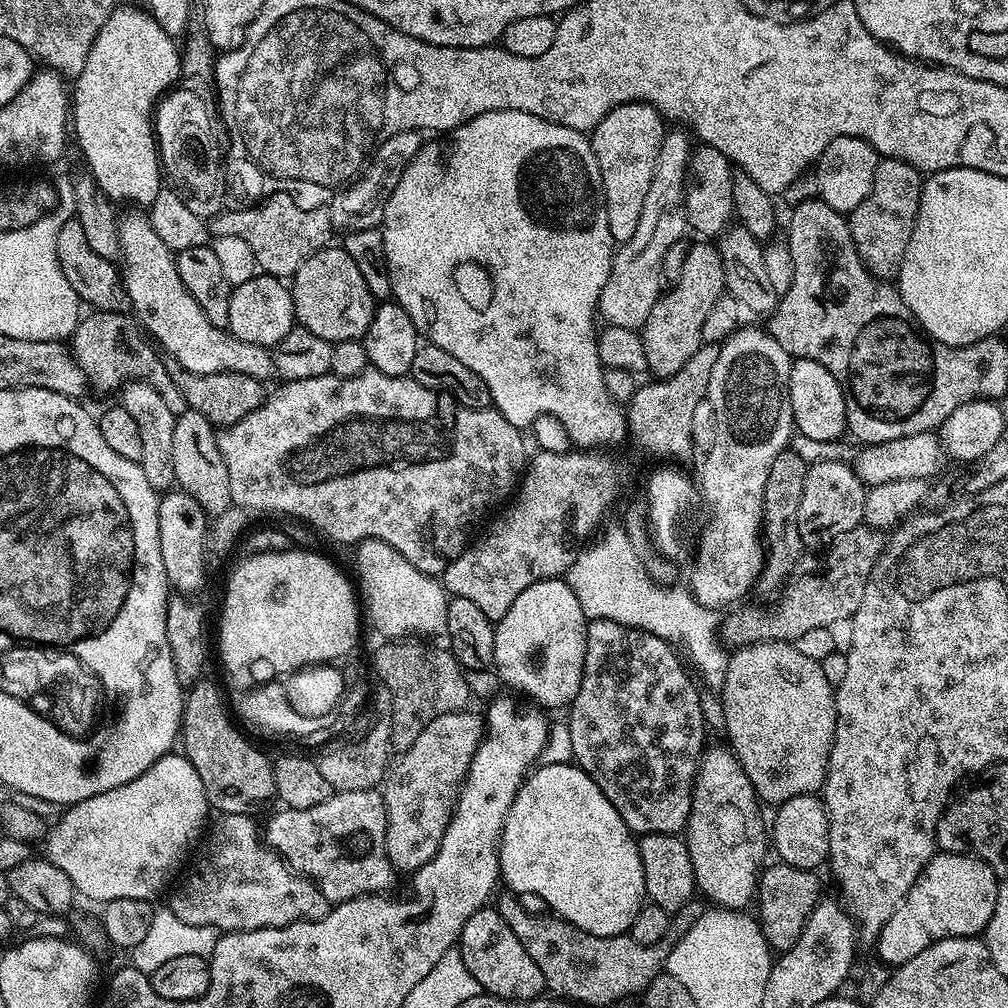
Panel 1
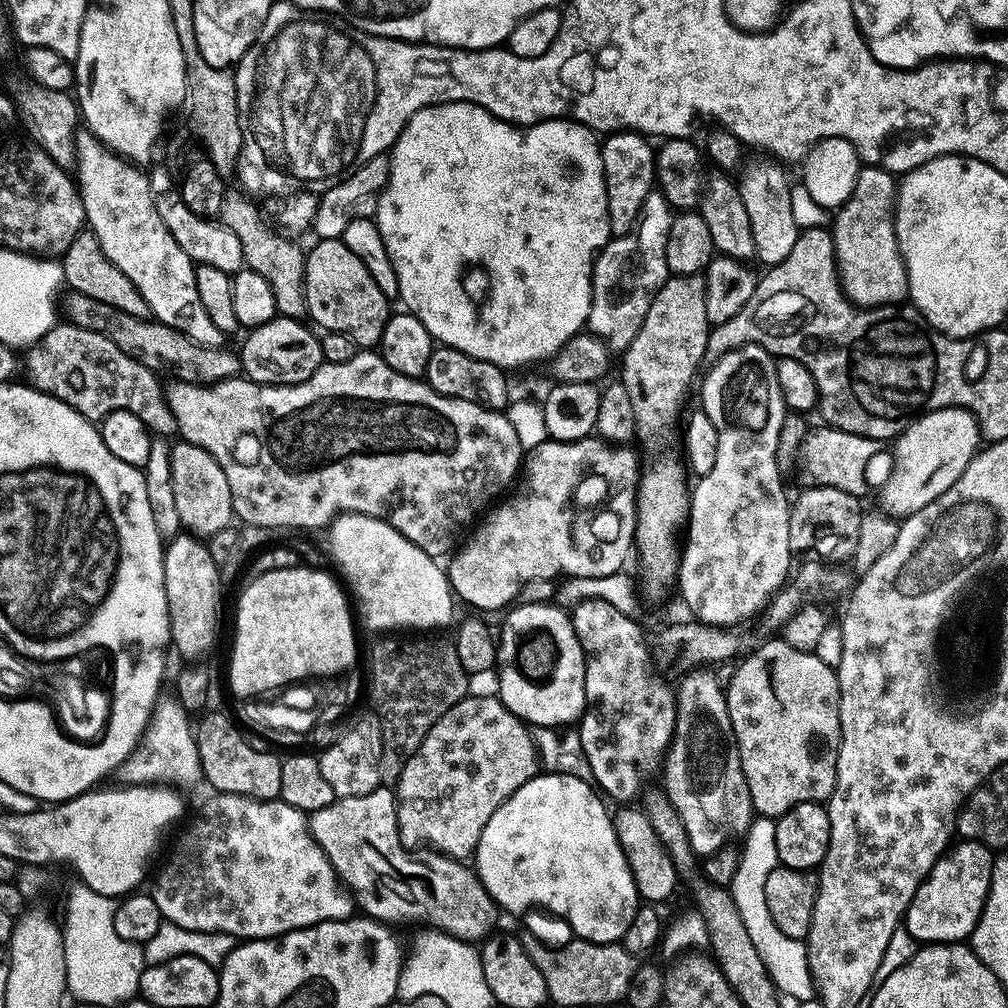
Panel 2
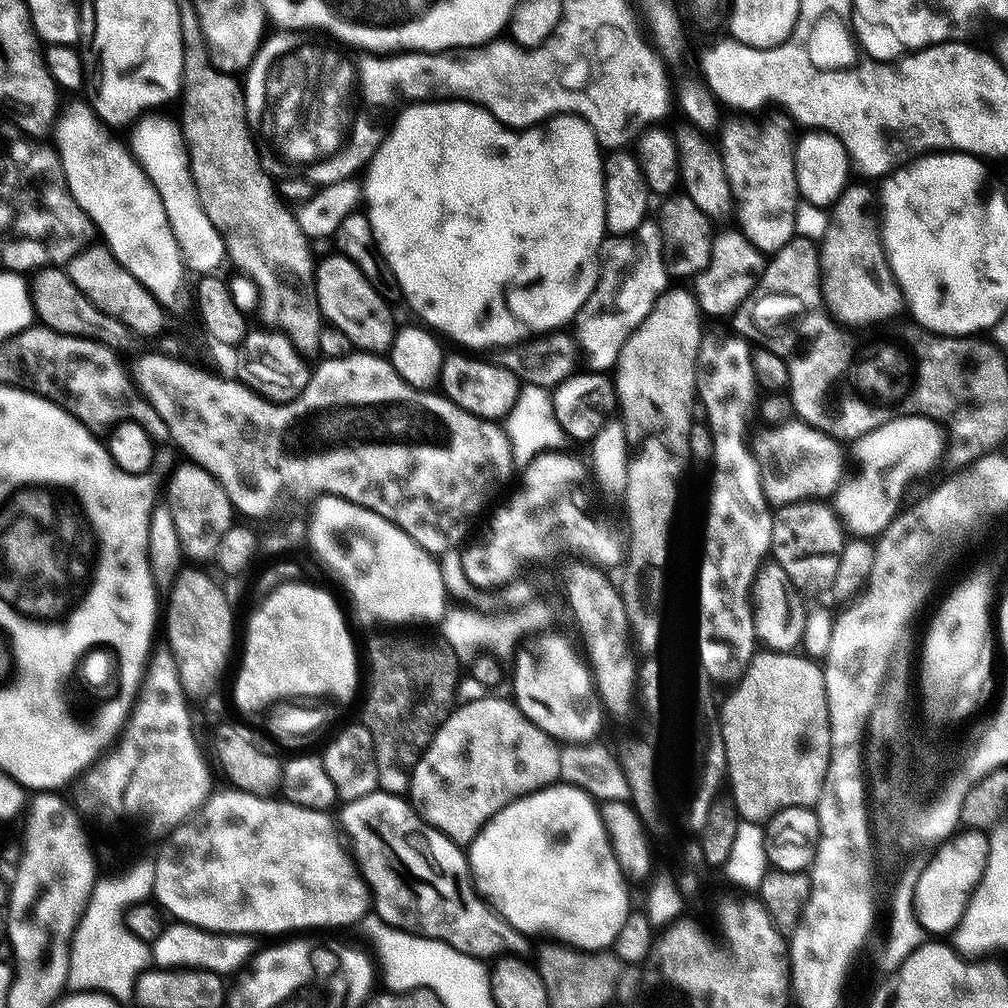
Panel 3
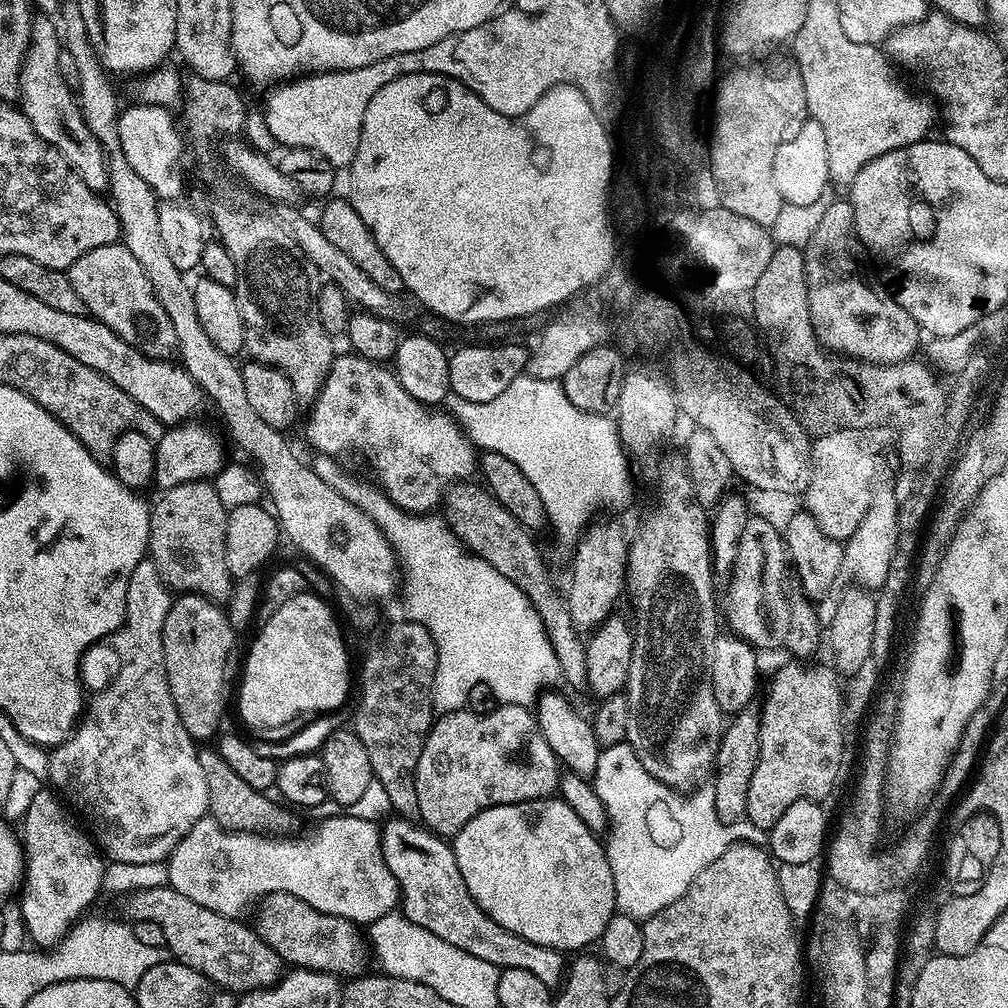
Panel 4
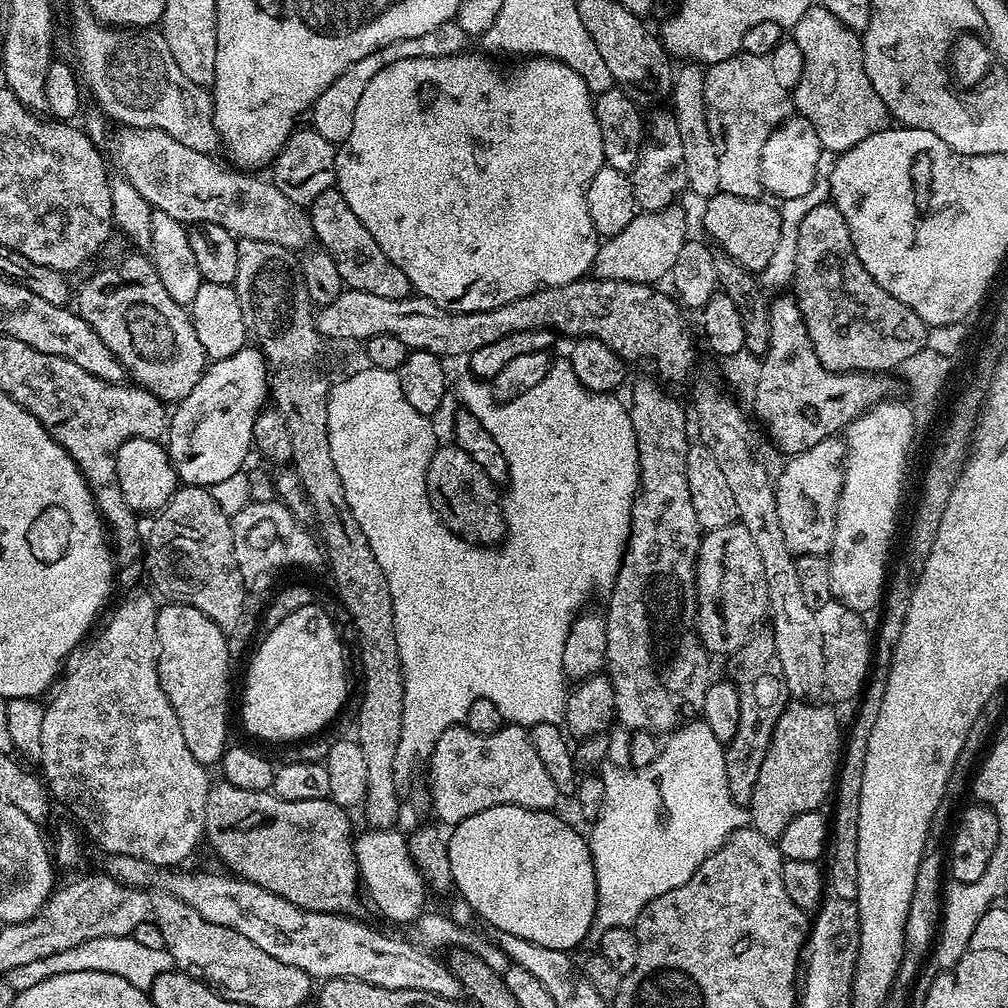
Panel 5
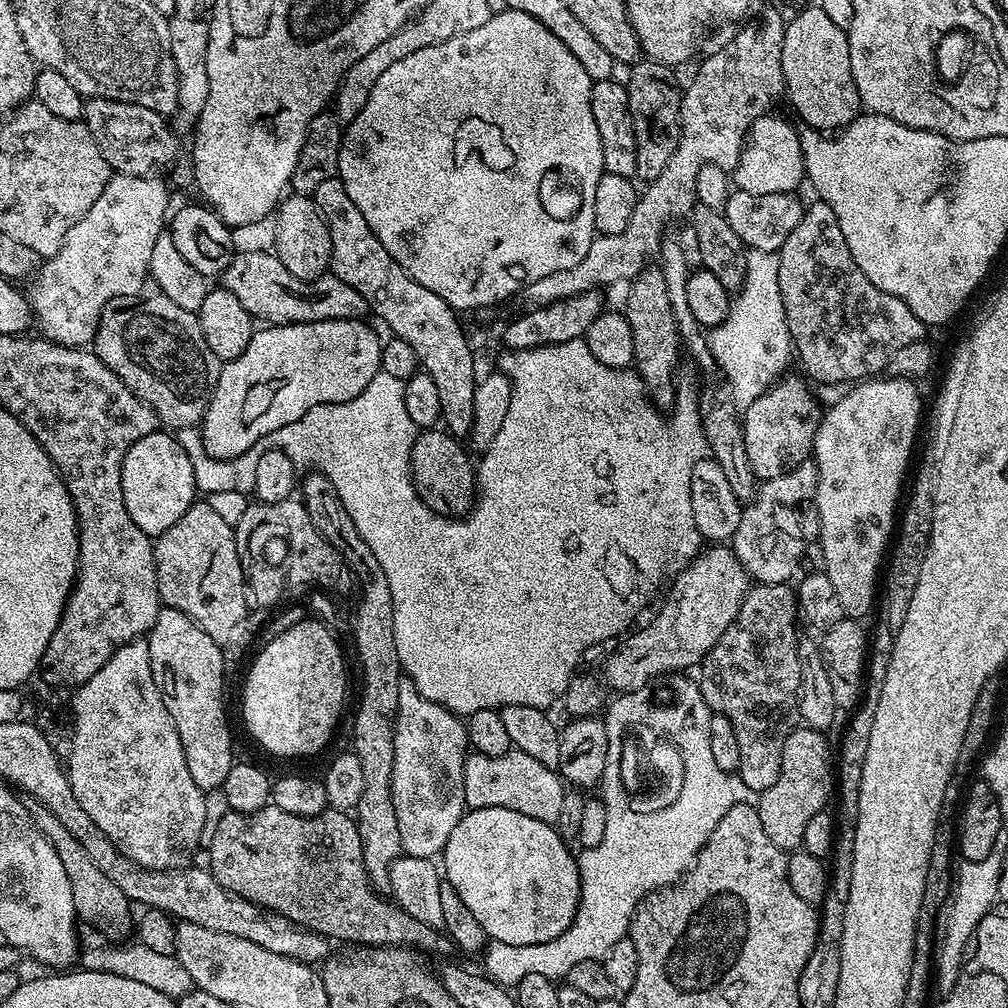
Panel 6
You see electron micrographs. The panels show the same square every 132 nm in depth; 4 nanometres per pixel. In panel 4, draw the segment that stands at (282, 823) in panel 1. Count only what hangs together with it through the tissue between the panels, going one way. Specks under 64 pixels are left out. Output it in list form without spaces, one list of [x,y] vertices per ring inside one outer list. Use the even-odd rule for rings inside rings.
[[[393,819],[382,824],[380,845],[386,866],[400,887],[399,907],[407,920],[422,926],[422,930],[430,930],[430,934],[442,938],[442,942],[450,942],[450,946],[458,946],[458,950],[466,950],[474,954],[474,958],[490,962],[495,968],[527,970],[550,986],[563,981],[565,953],[559,948],[530,942],[490,919],[470,894],[447,839],[411,819]]]

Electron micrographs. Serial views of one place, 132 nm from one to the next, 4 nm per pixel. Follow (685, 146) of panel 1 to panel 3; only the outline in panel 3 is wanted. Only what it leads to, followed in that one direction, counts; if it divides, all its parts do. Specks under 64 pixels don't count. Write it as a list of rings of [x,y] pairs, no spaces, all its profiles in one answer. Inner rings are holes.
[[[645,222],[631,236],[609,235],[600,243],[600,273],[596,289],[586,298],[574,319],[574,341],[579,355],[588,359],[587,367],[593,372],[607,373],[615,369],[616,358],[626,338],[658,302],[670,284],[670,273],[664,265],[664,250],[660,226]]]

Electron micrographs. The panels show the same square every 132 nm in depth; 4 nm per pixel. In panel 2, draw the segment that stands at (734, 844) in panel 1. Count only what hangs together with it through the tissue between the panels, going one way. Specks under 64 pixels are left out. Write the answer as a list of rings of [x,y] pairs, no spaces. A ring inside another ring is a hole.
[[[692,670],[680,680],[680,688],[675,689],[676,694],[676,733],[672,736],[672,742],[666,753],[664,767],[662,769],[662,781],[664,780],[663,795],[673,804],[674,810],[678,812],[682,824],[685,826],[686,837],[689,838],[690,846],[693,848],[697,857],[713,856],[716,852],[727,849],[732,844],[731,840],[739,841],[744,838],[754,819],[752,803],[750,802],[750,786],[746,786],[746,774],[742,774],[742,762],[736,749],[736,739],[732,733],[732,723],[728,713],[728,698],[725,685],[722,680],[715,676],[712,670]]]

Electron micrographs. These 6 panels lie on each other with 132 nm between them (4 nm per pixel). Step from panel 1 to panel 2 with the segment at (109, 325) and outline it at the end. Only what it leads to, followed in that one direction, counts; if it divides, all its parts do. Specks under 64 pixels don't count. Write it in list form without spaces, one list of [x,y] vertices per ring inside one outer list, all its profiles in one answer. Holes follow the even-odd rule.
[[[60,322],[41,338],[40,343],[31,345],[26,355],[31,387],[66,402],[66,406],[87,420],[99,422],[114,410],[130,410],[130,414],[138,414],[157,437],[177,435],[176,415],[168,405],[165,385],[160,385],[161,377],[142,366],[142,362],[130,358],[130,354],[122,354],[110,338],[94,330]]]

